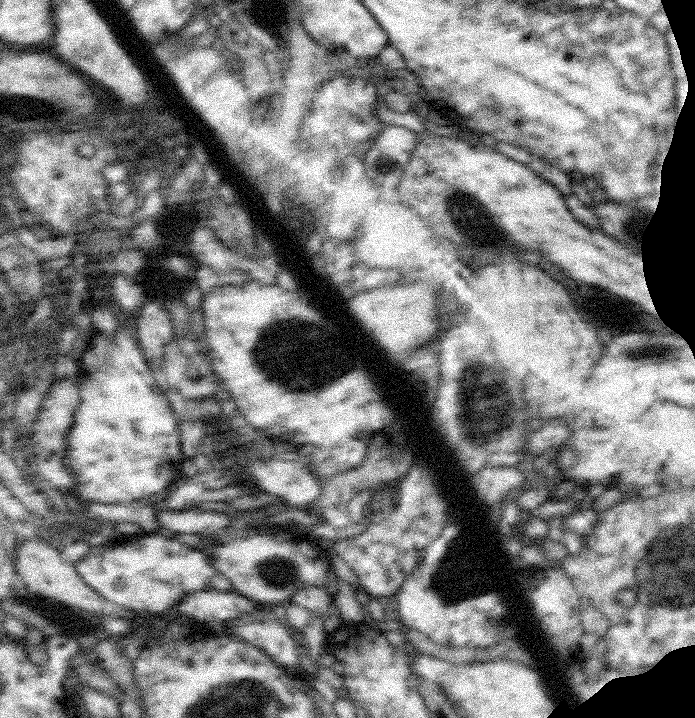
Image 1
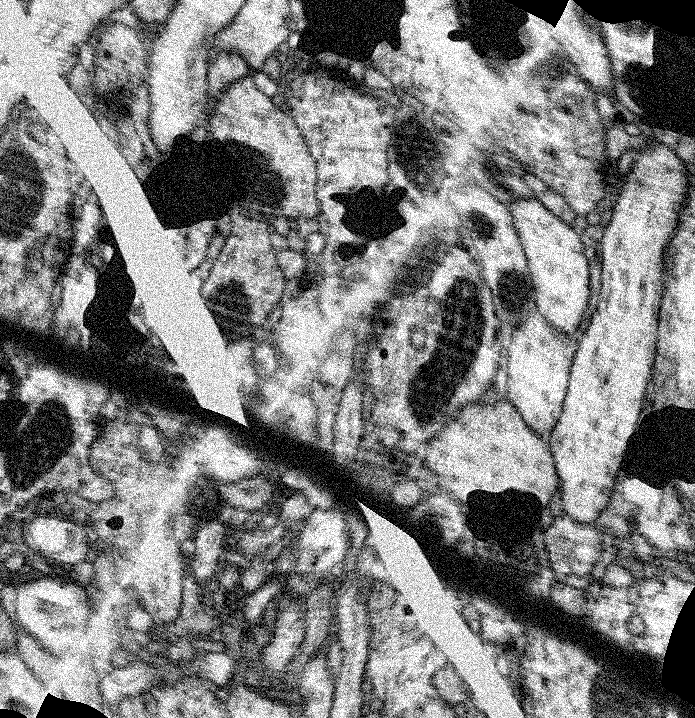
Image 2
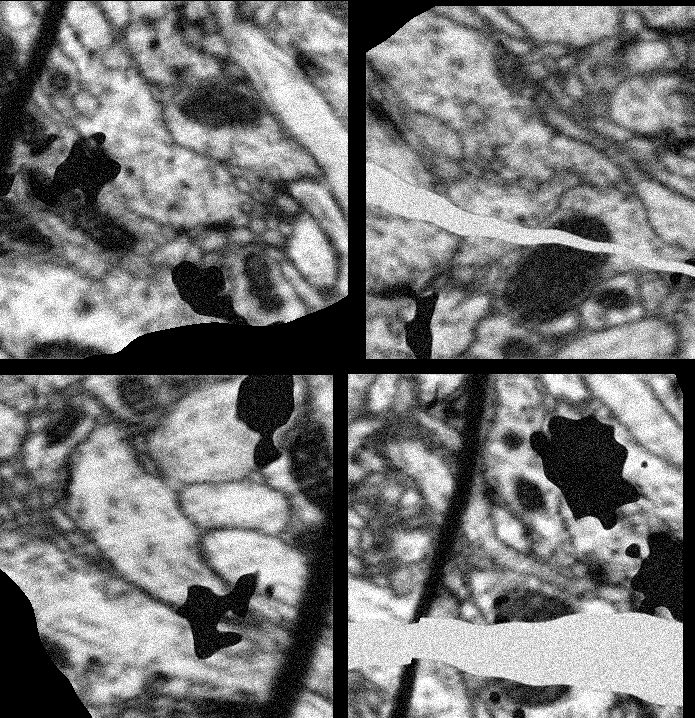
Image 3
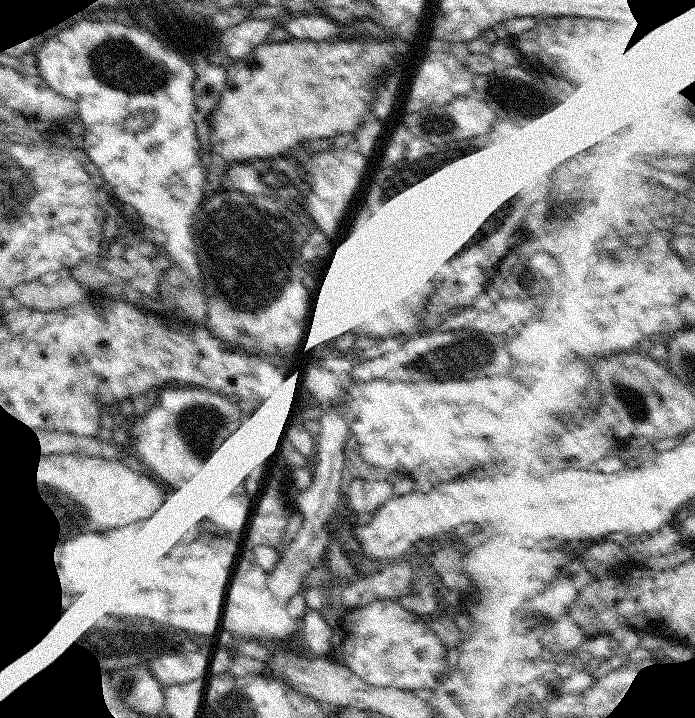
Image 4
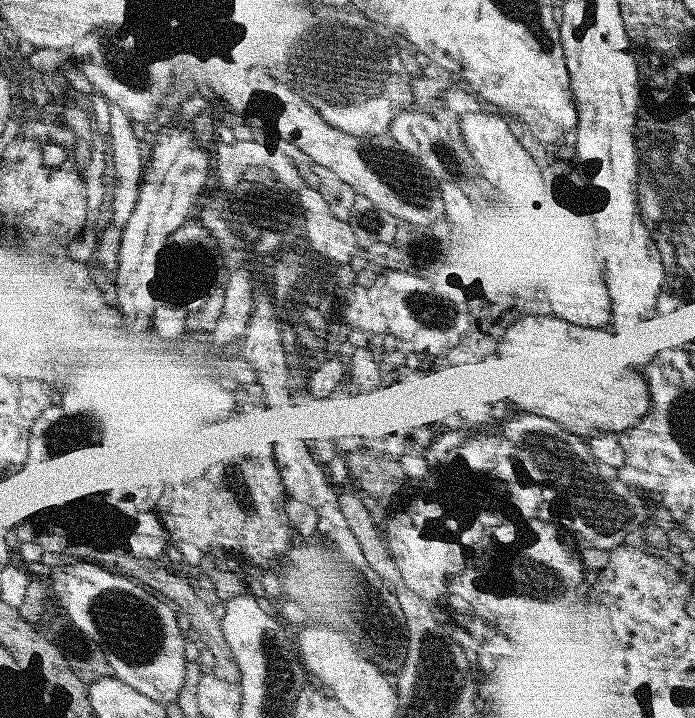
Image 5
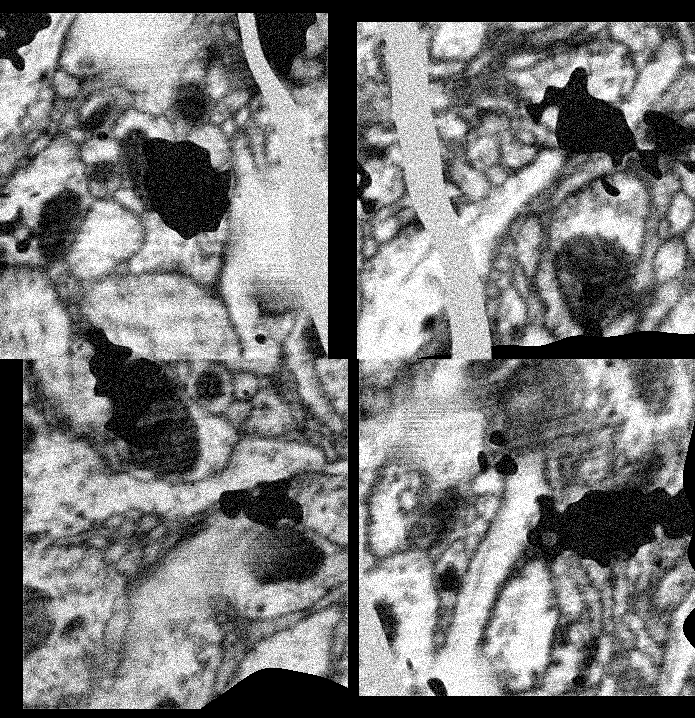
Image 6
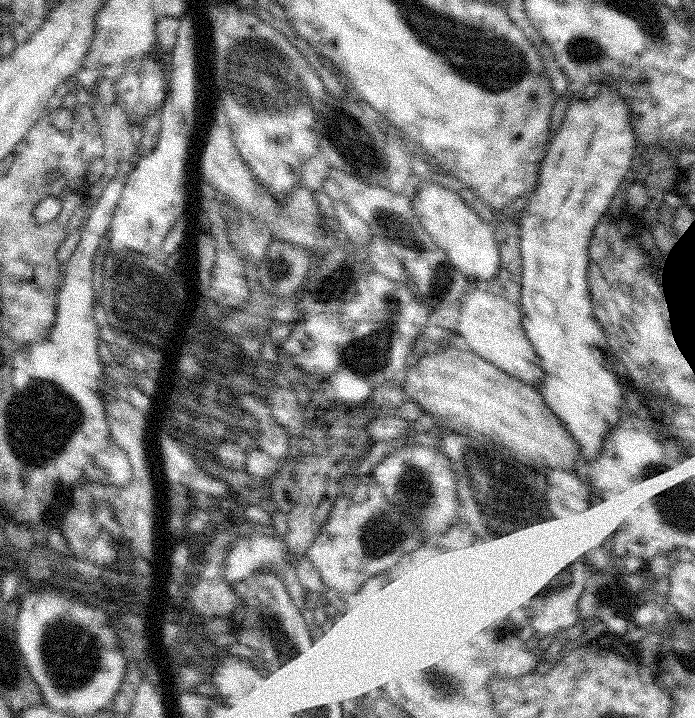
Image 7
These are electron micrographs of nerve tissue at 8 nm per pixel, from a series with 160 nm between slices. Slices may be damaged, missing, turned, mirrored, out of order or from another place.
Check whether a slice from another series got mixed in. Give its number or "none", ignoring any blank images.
none

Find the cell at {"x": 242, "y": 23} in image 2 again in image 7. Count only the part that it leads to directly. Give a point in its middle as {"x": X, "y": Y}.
{"x": 129, "y": 23}

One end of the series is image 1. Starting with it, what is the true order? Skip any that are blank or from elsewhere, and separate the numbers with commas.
1, 6, 4, 3, 2, 7, 5

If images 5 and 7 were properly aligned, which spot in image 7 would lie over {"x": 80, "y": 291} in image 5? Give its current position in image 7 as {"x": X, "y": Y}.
{"x": 46, "y": 294}

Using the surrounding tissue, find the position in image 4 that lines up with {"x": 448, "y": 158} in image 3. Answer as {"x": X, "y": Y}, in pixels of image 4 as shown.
{"x": 74, "y": 293}

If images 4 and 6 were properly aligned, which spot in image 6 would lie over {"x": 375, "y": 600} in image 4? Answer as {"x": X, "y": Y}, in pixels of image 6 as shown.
{"x": 524, "y": 92}

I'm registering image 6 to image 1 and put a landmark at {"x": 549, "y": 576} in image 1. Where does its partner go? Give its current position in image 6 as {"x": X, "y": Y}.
{"x": 136, "y": 580}

